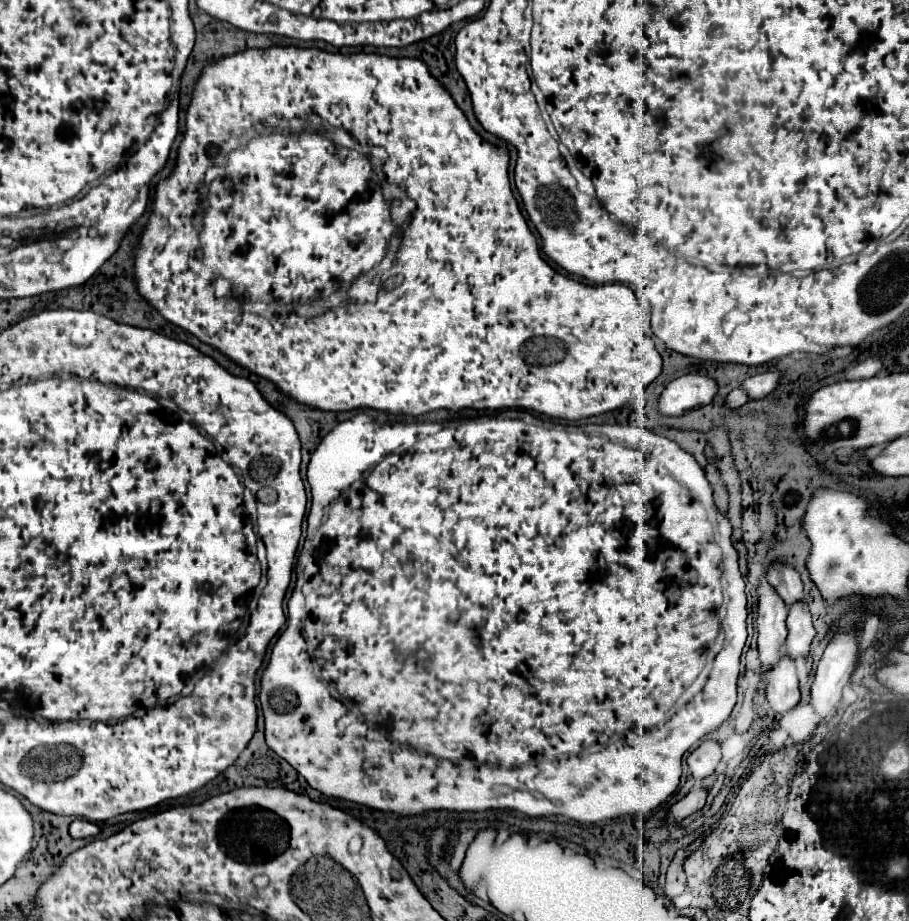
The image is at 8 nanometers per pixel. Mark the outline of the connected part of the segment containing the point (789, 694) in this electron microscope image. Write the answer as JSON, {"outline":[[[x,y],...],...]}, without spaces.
{"outline":[[[782,656],[782,660],[766,674],[766,680],[768,680],[766,696],[770,708],[776,714],[784,714],[800,702],[796,664],[788,656]]]}

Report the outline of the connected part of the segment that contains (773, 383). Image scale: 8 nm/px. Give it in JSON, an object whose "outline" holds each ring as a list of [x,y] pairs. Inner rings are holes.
{"outline":[[[764,372],[764,374],[756,374],[748,380],[744,380],[742,388],[750,394],[752,400],[758,400],[758,398],[764,398],[768,394],[772,394],[778,384],[780,384],[780,378],[782,378],[782,372]]]}

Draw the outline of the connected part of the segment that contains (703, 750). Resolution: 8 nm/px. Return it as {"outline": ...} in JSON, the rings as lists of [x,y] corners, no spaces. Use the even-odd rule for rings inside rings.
{"outline":[[[706,740],[702,742],[688,758],[688,768],[692,772],[694,778],[706,778],[714,772],[714,768],[720,764],[720,744],[714,740]]]}

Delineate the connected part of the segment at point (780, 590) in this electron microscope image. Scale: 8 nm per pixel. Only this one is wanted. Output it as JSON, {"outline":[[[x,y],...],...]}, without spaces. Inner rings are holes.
{"outline":[[[776,564],[768,570],[768,582],[776,590],[776,594],[784,600],[786,606],[792,606],[796,602],[804,600],[804,590],[802,590],[802,580],[798,572],[786,564]]]}

